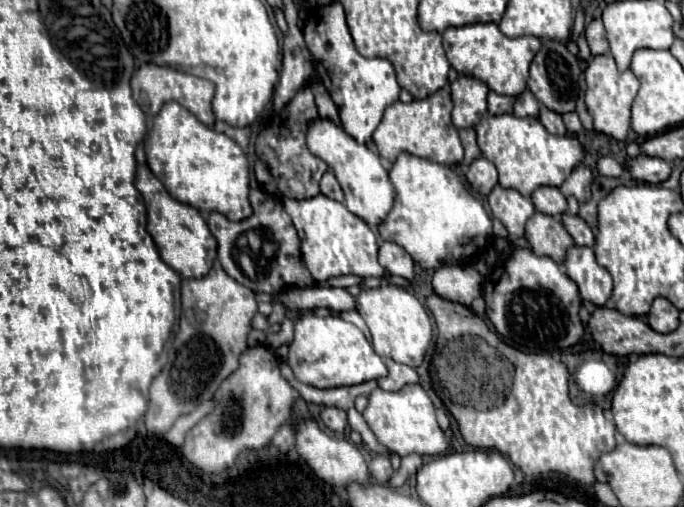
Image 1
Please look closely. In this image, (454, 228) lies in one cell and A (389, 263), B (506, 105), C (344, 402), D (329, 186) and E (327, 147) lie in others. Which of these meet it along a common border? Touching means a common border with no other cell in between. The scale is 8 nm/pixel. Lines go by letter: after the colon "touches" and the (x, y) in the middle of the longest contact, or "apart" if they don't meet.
A: touches (402, 247)
B: apart
C: apart
D: apart
E: touches (394, 199)

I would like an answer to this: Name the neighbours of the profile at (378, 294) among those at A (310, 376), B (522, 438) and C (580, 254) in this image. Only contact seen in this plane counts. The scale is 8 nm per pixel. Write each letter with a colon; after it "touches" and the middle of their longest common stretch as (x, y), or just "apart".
A: touches (372, 346)
B: touches (432, 321)
C: apart

